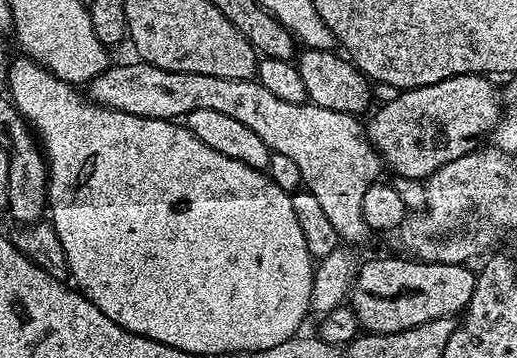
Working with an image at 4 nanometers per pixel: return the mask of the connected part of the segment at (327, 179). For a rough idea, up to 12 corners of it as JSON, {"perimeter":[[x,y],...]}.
{"perimeter":[[110,65],[90,101],[183,120],[209,108],[297,163],[344,243],[385,163],[354,114],[249,78]]}

